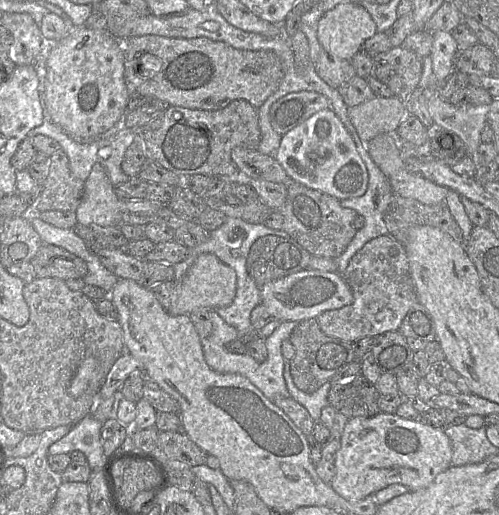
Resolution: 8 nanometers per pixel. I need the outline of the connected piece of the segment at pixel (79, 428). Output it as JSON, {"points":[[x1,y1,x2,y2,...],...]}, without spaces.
{"points":[[91,414,87,415,65,436,49,447,49,454,69,454,72,451,81,451,86,456,91,470,101,469,107,460,100,438,102,424,103,422]]}

